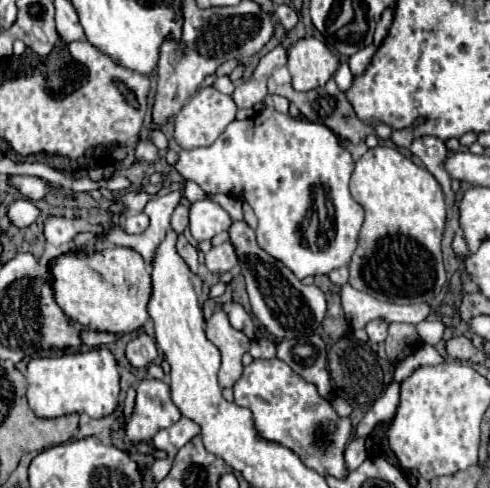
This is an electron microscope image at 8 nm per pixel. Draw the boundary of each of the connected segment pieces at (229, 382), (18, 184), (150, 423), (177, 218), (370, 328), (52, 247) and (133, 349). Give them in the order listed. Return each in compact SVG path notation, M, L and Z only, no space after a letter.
M221 310L215 312L207 320L205 334L207 334L207 340L213 342L221 352L223 362L221 362L221 370L219 370L219 384L221 384L221 388L231 388L241 376L241 370L243 370L241 358L249 350L251 340L243 332L237 332L229 324L225 312L221 312Z
M15 176L15 178L11 178L11 184L13 184L25 198L29 198L29 200L33 200L33 202L41 200L41 198L47 194L47 190L49 190L49 186L47 186L41 178L35 178L35 176Z
M145 378L137 386L137 402L125 438L131 444L151 440L161 428L175 424L181 418L179 408L171 400L169 384L155 378Z
M179 204L171 216L171 228L177 234L183 234L187 226L189 226L189 208L185 204Z
M371 320L365 326L369 341L374 344L382 343L387 338L387 328L389 328L387 320Z
M47 218L45 222L45 238L47 238L47 254L65 252L71 246L71 240L79 232L97 232L101 234L103 228L99 224L91 224L87 218Z
M145 332L127 344L127 360L133 368L147 368L157 358L157 344Z

